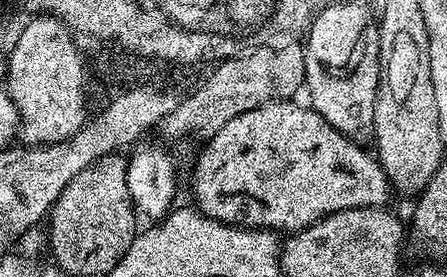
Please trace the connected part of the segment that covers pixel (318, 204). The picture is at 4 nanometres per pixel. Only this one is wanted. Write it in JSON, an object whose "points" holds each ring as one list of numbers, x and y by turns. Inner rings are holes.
{"points":[[291,99,266,101,261,107,245,111,229,119,229,123,206,140,207,146,200,151,191,169,191,193,200,213,227,225,298,231,341,209,359,209,362,205,386,206,387,196,393,193,393,186,380,167,378,156,367,154,355,142,358,140,334,129,317,110,302,109]]}

